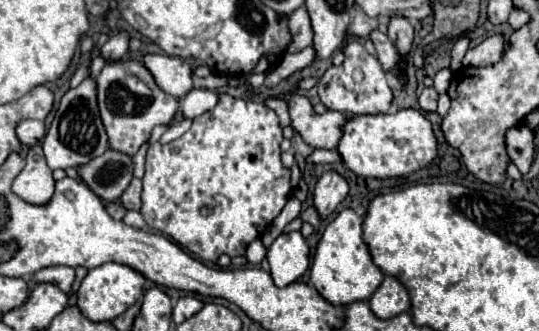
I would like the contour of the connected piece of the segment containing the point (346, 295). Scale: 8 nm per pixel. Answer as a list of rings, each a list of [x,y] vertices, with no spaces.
[[[344,208],[326,226],[318,242],[310,268],[310,282],[330,304],[340,306],[358,300],[368,300],[384,280],[382,270],[372,262],[370,250],[362,240],[362,222],[364,222],[362,214],[356,214],[352,208]]]

